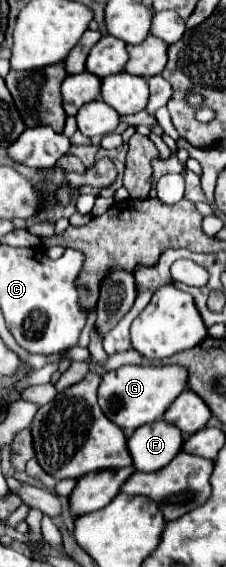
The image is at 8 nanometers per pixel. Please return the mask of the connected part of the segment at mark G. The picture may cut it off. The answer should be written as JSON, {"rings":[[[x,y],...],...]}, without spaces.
{"rings":[[[124,365],[120,369],[102,375],[102,383],[98,389],[98,403],[104,415],[130,435],[138,427],[162,419],[164,411],[186,389],[188,389],[188,369],[184,369],[182,365],[160,365],[160,367]]]}

